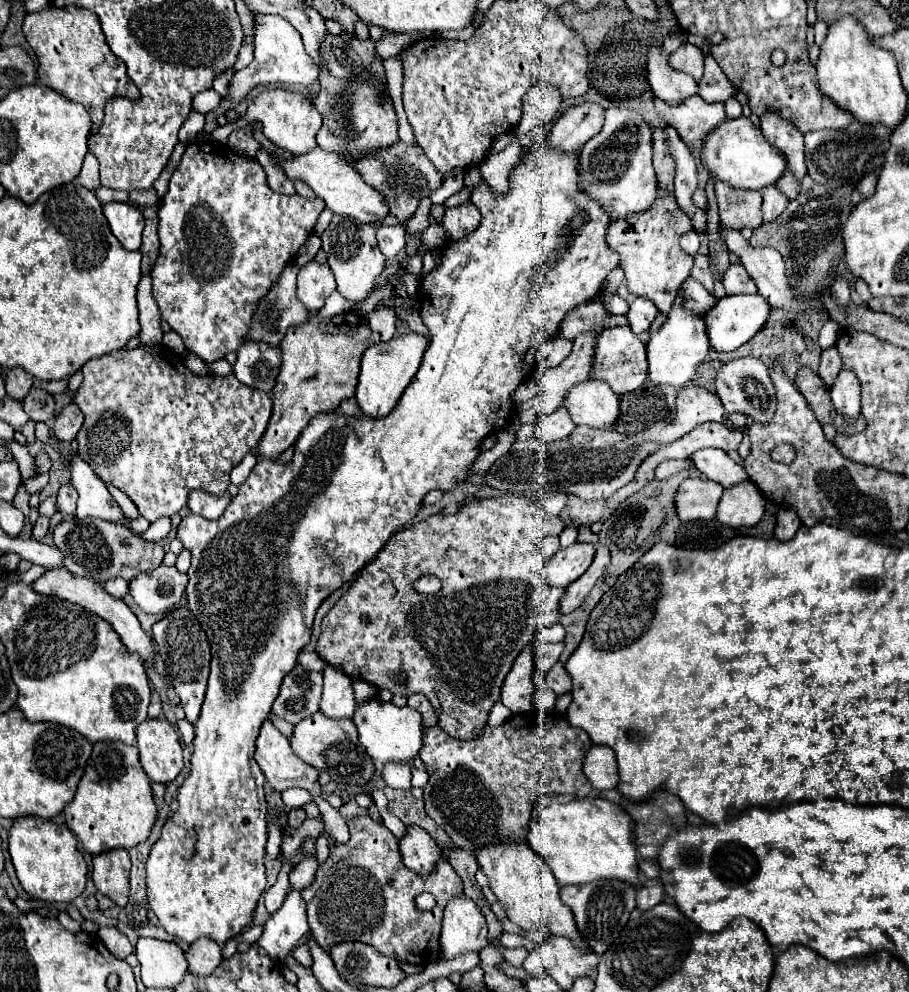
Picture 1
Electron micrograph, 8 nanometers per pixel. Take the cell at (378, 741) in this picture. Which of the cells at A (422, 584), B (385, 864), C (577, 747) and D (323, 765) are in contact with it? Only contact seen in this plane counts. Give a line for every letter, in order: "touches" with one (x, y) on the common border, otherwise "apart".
A: apart
B: apart
C: touches (422, 742)
D: touches (359, 741)

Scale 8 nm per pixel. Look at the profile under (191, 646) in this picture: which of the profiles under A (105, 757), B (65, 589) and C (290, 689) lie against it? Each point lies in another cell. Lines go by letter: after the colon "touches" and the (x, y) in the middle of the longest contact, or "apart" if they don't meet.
A: apart
B: touches (154, 644)
C: apart

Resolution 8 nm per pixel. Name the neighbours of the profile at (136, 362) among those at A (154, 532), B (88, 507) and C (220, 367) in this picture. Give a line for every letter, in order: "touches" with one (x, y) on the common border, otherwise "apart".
A: touches (160, 518)
B: touches (91, 468)
C: touches (219, 375)

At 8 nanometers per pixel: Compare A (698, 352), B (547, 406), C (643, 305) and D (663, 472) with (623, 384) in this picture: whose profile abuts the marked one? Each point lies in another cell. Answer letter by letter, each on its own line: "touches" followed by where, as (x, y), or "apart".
A: touches (646, 360)
B: touches (593, 351)
C: touches (632, 330)
D: apart

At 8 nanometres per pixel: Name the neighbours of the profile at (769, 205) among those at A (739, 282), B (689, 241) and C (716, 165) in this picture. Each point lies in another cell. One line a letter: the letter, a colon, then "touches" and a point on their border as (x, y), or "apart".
A: apart
B: apart
C: touches (768, 186)

